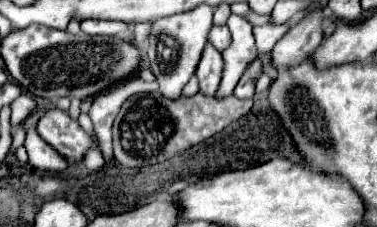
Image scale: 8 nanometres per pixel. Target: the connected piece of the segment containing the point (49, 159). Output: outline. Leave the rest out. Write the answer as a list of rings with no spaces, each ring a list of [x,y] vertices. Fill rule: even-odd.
[[[36,128],[28,130],[24,148],[28,152],[30,166],[34,166],[38,170],[44,170],[44,172],[62,172],[62,170],[66,170],[70,166],[70,162],[62,154],[58,154],[48,142],[44,142],[38,136]]]

